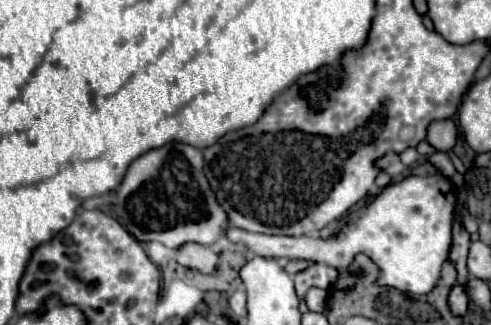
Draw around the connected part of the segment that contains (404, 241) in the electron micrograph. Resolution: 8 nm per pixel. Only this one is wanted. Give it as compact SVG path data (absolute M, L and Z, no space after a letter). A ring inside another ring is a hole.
M441 173L429 177L411 175L385 187L367 207L365 215L349 221L337 235L329 237L327 241L309 237L271 237L247 233L235 227L227 229L227 235L241 243L249 253L259 253L263 257L311 259L327 263L335 269L345 269L351 265L357 253L367 253L381 269L379 285L387 285L403 293L423 295L435 287L441 265L447 261L455 203L457 189Z

